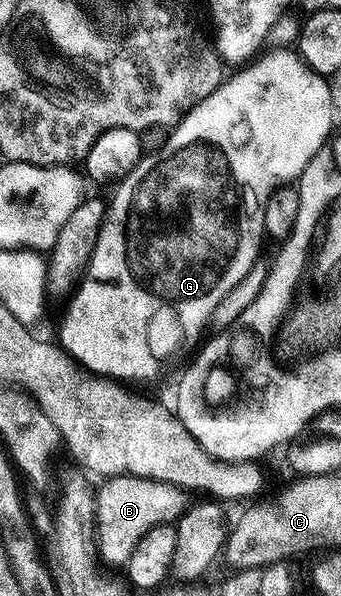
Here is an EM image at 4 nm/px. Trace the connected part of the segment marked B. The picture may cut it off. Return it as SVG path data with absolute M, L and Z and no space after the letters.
M112 476L104 479L95 492L95 542L97 556L104 565L125 566L133 554L133 546L158 524L178 521L185 511L179 496L167 496L168 485L140 476Z

